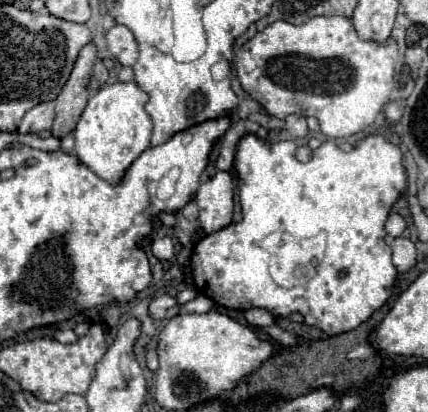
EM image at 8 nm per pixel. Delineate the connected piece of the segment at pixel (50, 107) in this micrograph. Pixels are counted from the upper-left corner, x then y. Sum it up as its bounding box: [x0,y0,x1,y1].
[19,101,55,133]

